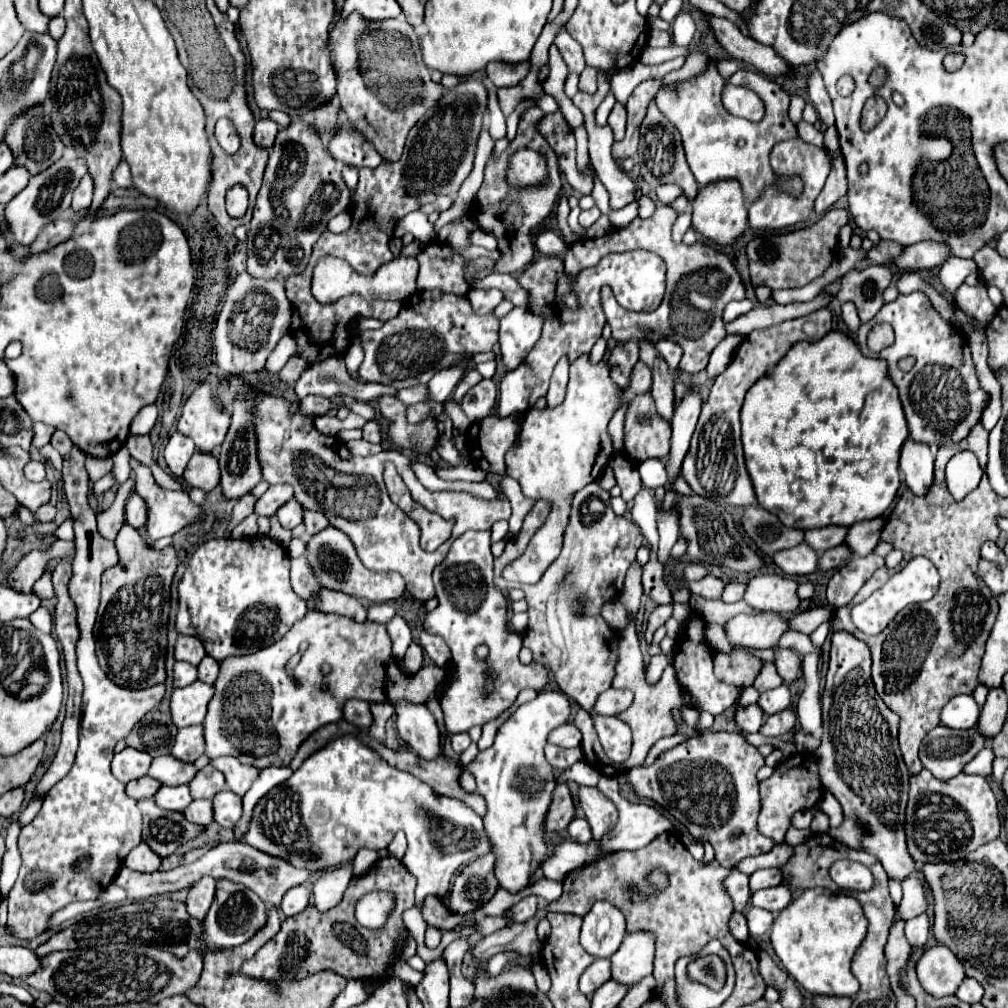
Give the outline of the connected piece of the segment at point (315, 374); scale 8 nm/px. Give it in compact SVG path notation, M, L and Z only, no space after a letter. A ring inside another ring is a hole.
M332 355L326 361L320 361L308 367L306 373L302 373L300 379L296 381L294 391L298 399L304 399L308 395L320 395L320 397L350 395L356 401L364 401L364 403L370 403L382 395L398 393L398 389L390 385L362 383L350 377L344 365L344 355L336 355L336 357Z

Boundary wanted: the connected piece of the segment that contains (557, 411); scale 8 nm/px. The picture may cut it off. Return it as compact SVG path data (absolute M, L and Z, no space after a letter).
M580 355L570 365L566 399L558 407L532 409L526 413L520 439L506 453L506 475L516 479L522 493L534 501L550 501L552 509L544 525L534 533L526 551L504 567L502 577L510 583L536 583L562 549L564 529L568 525L570 501L576 491L596 481L614 455L608 423L622 405L622 389L610 377L606 359L592 363L590 355Z

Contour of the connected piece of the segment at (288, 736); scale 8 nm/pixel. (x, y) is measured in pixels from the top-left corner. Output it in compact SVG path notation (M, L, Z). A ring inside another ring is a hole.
M308 611L306 617L282 637L282 641L264 647L258 653L228 657L220 663L220 675L214 683L216 693L208 703L208 715L204 719L206 755L210 759L232 755L260 771L270 765L288 767L306 737L324 725L344 719L344 703L348 699L364 699L368 703L396 703L402 699L410 703L426 703L442 677L444 669L434 663L424 665L416 675L406 675L392 655L386 625L372 621L356 623L350 617ZM304 641L308 643L308 649L294 667L294 677L300 681L300 687L294 687L286 667ZM322 663L332 667L328 675L320 673ZM324 685L328 685L326 691L322 689ZM258 699L268 699L268 709L264 709ZM230 703L236 703L232 729ZM244 705L250 709L244 709Z

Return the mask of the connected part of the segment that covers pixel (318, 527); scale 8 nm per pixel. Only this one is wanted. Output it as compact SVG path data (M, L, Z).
M306 511L304 513L304 527L306 527L306 531L310 535L320 533L328 525L330 525L330 521L328 521L328 517L324 513L320 513L320 511Z

